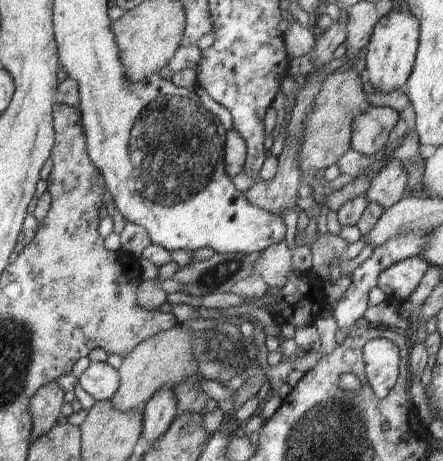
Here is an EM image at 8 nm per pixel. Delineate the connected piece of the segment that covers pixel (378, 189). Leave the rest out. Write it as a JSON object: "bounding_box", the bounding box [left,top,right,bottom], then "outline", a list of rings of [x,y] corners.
{"bounding_box":[364,158,406,210],"outline":[[[393,158],[371,177],[364,195],[368,202],[377,203],[385,210],[404,197],[406,187],[405,165]]]}

